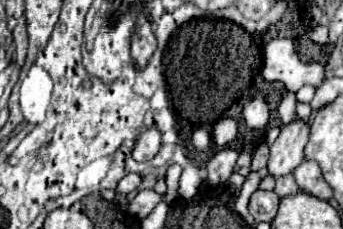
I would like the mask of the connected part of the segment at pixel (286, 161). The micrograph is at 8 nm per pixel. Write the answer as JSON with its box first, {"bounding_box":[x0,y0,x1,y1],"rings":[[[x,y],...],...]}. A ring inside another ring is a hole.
{"bounding_box":[268,120,310,178],"rings":[[[294,120],[284,126],[276,142],[270,146],[268,174],[274,178],[294,172],[294,168],[304,160],[304,146],[308,142],[310,126],[302,120]]]}

